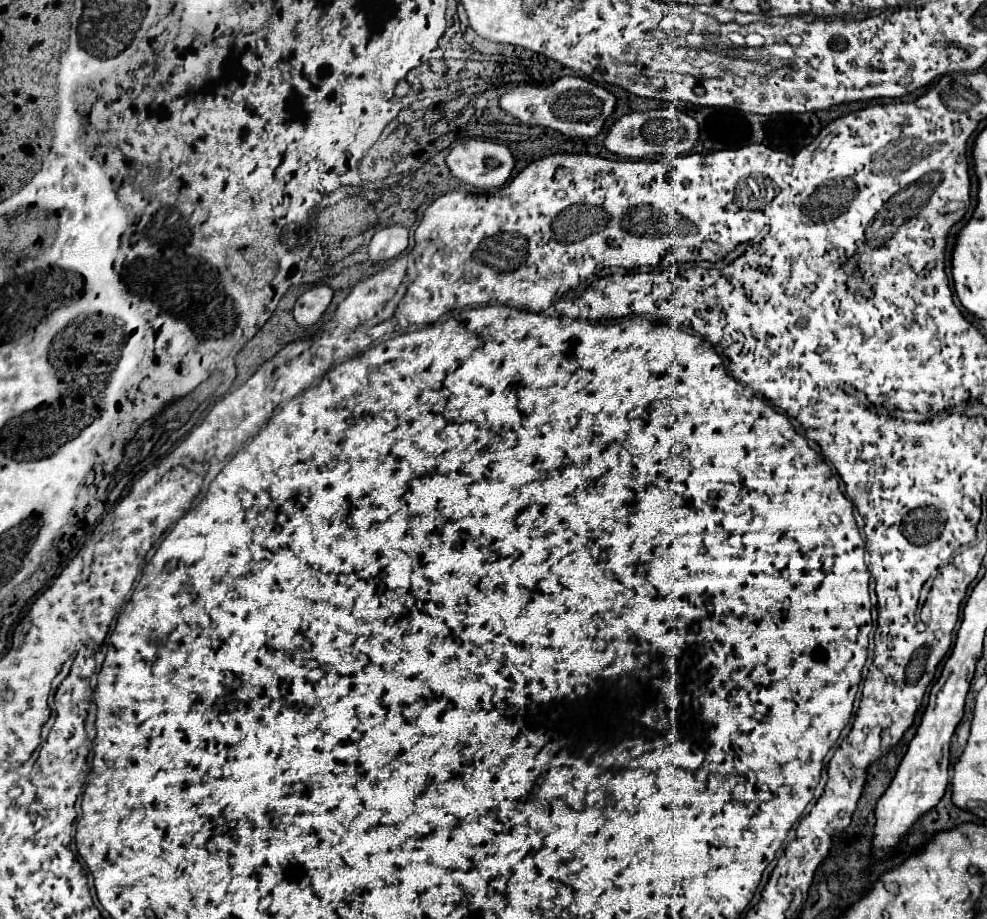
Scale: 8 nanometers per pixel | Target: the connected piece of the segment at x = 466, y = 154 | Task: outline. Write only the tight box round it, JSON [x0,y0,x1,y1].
[446,138,514,188]

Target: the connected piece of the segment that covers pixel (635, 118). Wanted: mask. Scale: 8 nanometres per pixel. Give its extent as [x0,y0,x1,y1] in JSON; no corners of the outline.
[604,110,698,158]

